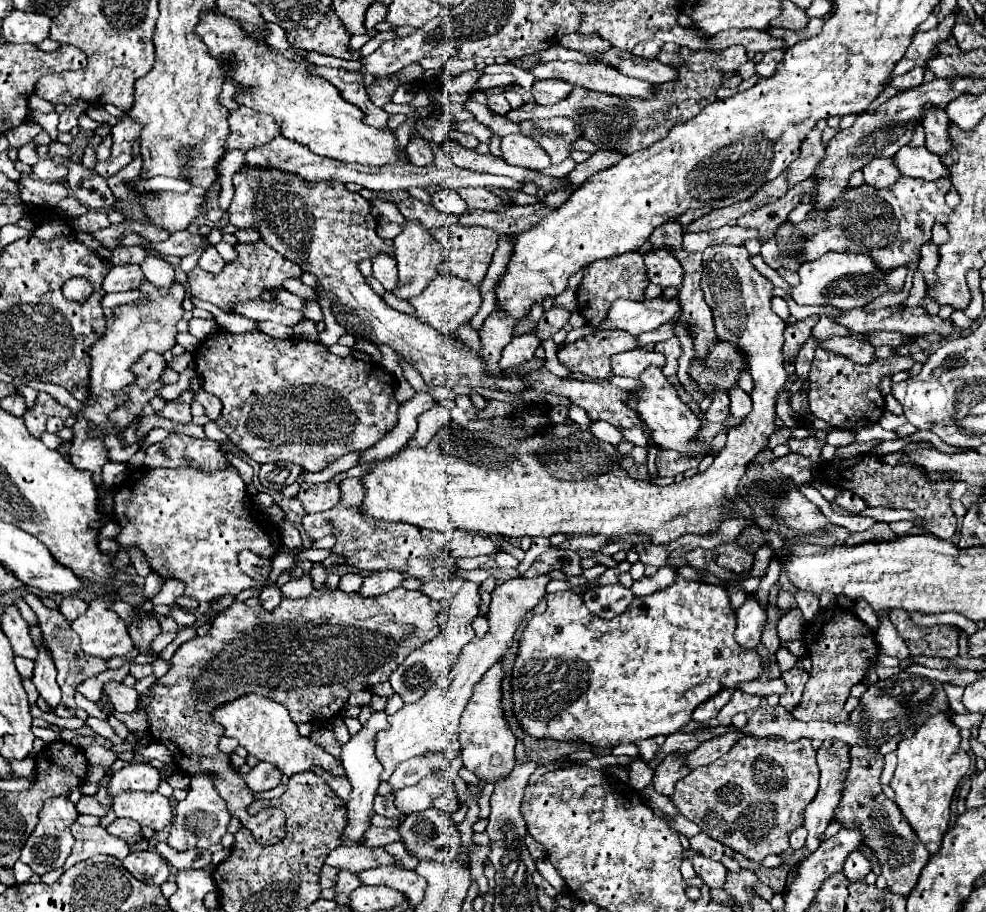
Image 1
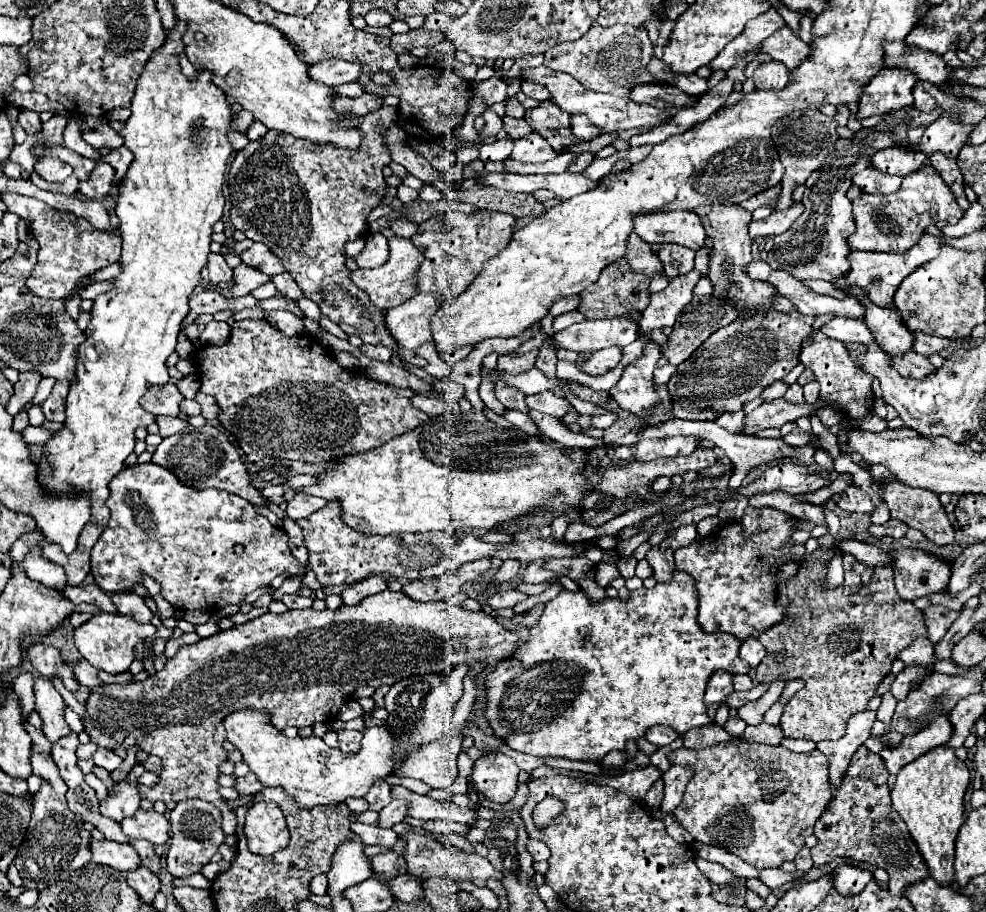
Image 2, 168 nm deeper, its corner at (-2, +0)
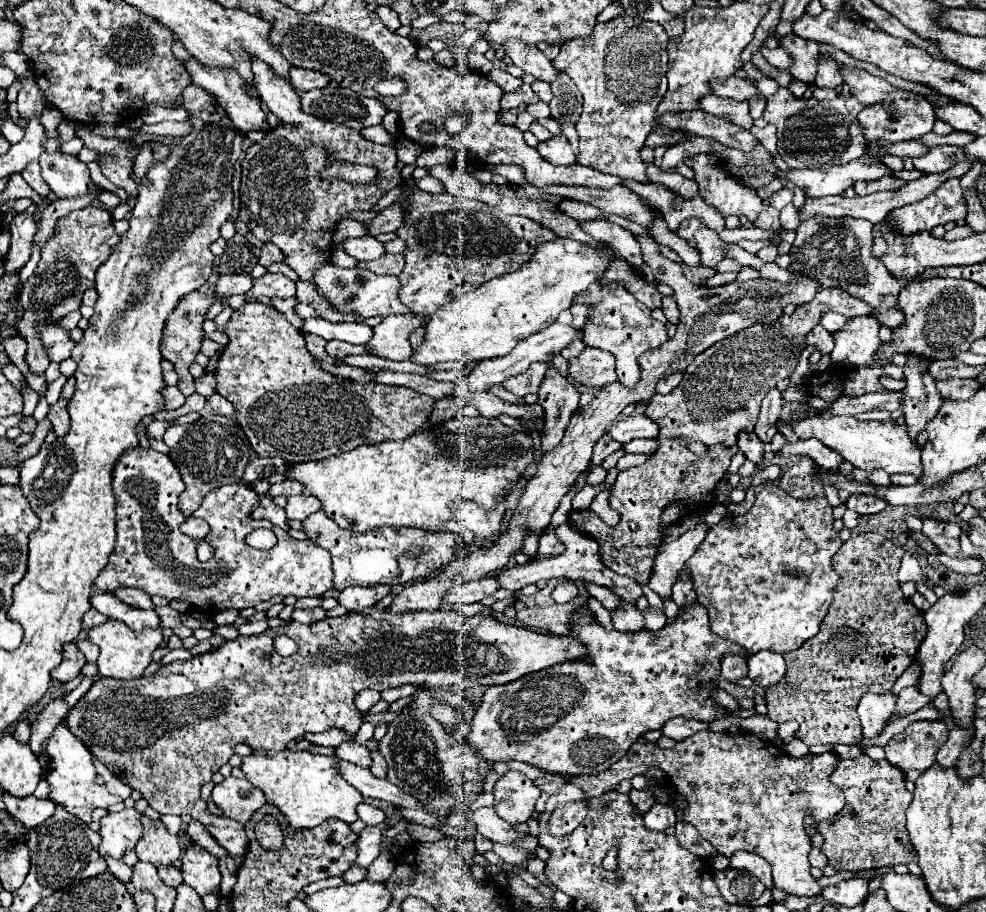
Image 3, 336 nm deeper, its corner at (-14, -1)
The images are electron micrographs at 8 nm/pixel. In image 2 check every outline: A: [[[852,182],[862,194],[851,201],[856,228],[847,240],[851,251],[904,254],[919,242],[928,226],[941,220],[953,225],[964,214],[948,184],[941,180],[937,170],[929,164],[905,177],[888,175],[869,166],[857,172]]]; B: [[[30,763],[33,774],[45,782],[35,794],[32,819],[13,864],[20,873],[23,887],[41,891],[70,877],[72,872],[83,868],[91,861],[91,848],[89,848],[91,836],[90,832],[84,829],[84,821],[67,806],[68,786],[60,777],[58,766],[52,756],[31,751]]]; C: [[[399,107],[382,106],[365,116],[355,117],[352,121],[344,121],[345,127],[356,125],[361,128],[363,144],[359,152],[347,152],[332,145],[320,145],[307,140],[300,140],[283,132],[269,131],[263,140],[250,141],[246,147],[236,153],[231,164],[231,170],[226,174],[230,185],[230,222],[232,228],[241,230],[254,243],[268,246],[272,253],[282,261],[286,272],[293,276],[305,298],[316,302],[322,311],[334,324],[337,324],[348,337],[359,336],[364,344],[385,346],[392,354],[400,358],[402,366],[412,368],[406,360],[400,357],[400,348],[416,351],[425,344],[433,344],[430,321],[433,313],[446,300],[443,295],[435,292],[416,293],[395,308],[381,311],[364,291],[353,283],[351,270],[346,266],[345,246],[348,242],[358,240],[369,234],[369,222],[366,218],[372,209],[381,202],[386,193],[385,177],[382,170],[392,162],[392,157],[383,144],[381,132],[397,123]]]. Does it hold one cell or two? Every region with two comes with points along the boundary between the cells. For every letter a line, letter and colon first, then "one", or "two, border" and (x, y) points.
A: two, border (903, 177), (899, 187), (891, 193), (862, 193)
B: one
C: two, border (385, 311), (384, 325), (393, 340), (401, 347)

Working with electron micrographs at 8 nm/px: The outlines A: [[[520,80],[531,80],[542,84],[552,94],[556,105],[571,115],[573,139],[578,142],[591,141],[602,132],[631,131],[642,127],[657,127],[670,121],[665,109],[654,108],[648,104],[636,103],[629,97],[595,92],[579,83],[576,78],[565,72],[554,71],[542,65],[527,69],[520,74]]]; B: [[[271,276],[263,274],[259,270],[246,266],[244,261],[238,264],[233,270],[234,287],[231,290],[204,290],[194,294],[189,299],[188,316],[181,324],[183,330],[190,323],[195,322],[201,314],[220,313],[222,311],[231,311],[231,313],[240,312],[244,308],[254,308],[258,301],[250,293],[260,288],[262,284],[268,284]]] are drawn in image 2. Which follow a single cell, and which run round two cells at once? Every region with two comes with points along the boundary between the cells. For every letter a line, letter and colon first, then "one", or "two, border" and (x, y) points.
A: two, border (571, 115), (582, 114), (602, 131)
B: two, border (222, 291), (226, 297), (249, 295)

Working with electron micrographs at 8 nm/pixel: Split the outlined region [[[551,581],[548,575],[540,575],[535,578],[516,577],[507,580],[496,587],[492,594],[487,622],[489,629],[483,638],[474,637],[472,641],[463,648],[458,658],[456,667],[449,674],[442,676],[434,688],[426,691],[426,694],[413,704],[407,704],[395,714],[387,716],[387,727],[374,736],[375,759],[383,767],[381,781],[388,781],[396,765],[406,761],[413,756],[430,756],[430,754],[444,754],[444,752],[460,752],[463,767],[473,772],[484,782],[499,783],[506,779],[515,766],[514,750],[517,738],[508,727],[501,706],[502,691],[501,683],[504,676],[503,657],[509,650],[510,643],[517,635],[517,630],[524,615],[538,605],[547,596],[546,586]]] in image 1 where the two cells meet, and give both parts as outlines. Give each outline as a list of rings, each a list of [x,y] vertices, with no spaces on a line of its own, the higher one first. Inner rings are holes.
[[[548,575],[535,578],[516,577],[496,587],[492,594],[487,622],[489,629],[483,638],[474,637],[463,648],[456,667],[442,676],[434,688],[413,704],[407,704],[395,714],[387,716],[387,727],[374,736],[375,759],[383,767],[381,781],[388,781],[396,765],[413,756],[430,756],[444,752],[459,752],[460,719],[474,692],[474,686],[486,674],[487,669],[503,659],[524,615],[547,596],[546,586],[551,581]]]
[[[503,661],[496,662],[474,686],[474,692],[460,719],[459,741],[463,767],[484,782],[499,783],[506,779],[515,766],[514,750],[517,738],[508,727],[501,706],[501,683],[504,676]]]

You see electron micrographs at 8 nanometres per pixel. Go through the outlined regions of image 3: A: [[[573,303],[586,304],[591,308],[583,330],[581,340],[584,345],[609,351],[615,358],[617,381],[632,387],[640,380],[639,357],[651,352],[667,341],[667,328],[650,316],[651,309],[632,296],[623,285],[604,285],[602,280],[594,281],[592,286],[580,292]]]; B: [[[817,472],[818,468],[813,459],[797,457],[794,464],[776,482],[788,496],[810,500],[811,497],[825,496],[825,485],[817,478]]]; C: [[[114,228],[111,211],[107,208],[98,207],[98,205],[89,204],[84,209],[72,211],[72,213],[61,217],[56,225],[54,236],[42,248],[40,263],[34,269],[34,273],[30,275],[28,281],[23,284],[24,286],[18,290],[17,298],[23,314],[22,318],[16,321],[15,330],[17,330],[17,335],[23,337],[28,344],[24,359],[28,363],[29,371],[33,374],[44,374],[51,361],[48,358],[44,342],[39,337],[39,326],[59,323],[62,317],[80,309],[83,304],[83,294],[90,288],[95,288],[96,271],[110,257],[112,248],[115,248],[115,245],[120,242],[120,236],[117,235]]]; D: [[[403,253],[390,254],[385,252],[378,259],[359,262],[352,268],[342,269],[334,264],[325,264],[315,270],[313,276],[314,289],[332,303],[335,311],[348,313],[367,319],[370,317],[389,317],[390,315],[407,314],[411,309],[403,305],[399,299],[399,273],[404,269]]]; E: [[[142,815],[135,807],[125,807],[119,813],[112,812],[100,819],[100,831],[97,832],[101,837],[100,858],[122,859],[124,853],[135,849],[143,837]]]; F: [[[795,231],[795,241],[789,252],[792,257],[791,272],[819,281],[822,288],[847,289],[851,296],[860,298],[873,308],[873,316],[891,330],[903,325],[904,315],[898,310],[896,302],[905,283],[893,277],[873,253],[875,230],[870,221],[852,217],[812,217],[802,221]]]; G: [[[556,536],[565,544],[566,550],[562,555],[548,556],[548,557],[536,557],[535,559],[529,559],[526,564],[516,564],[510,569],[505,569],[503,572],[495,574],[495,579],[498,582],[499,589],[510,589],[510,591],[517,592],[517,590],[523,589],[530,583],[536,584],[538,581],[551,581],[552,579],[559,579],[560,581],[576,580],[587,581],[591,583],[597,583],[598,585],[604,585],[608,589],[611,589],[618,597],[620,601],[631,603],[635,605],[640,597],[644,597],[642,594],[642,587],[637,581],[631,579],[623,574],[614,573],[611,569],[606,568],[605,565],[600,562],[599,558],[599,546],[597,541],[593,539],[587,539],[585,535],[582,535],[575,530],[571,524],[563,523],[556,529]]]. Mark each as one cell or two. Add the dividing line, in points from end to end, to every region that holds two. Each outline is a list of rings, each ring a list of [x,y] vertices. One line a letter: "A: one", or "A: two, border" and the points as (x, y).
A: one
B: one
C: one
D: two, border (355, 267), (367, 267), (376, 275), (392, 274), (396, 276)
E: one
F: one
G: one

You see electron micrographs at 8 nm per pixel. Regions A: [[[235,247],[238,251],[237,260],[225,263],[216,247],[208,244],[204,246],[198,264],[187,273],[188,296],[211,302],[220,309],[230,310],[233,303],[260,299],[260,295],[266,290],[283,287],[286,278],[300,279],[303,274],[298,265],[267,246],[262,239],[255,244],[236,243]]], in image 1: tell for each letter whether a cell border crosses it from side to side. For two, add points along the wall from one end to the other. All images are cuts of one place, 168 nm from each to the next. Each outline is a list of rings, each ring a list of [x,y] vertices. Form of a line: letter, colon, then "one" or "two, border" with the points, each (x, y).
A: two, border (225, 263), (224, 267), (217, 274), (196, 265)

